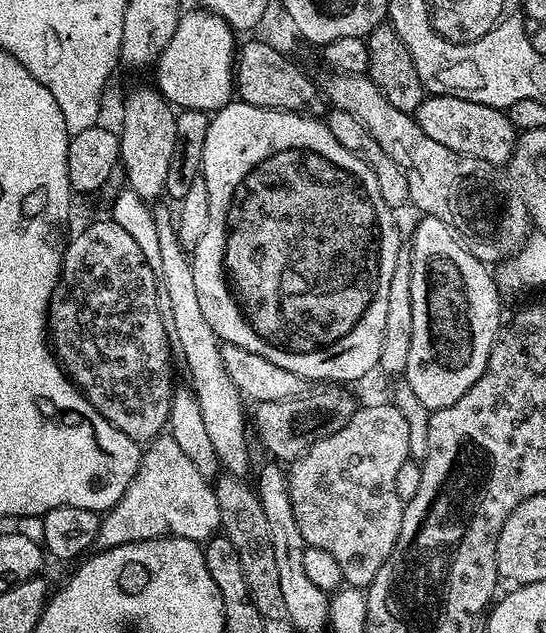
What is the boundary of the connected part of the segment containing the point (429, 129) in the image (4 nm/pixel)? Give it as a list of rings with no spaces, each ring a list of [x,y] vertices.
[[[433,94],[424,97],[413,117],[421,132],[425,132],[425,136],[437,140],[437,144],[445,144],[445,148],[453,148],[453,152],[485,160],[500,168],[506,167],[511,161],[517,131],[515,125],[507,119],[506,113],[498,106],[461,100],[452,94]]]

